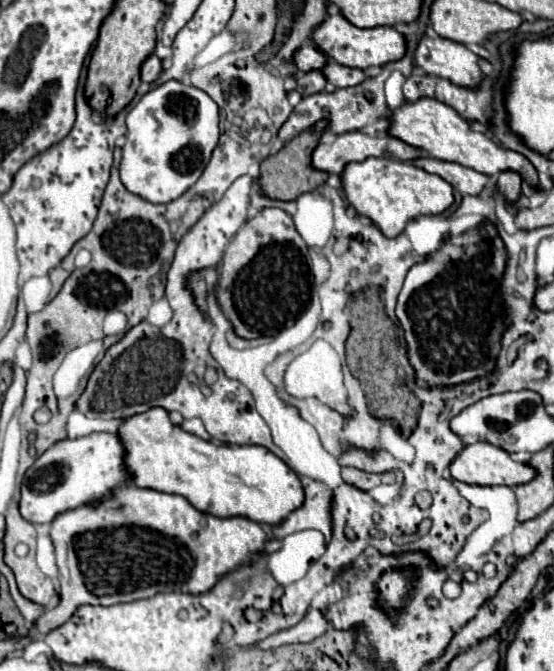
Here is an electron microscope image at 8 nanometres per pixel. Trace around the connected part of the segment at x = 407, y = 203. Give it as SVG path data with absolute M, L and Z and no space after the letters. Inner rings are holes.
M369 156L363 162L349 162L341 172L341 186L357 214L367 216L387 238L403 232L405 224L419 214L441 214L453 204L453 188L439 176L429 174L409 162Z

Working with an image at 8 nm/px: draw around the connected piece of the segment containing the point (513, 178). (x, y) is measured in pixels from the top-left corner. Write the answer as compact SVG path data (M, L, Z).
M505 170L499 174L497 178L497 188L503 192L503 196L509 200L509 202L515 202L521 194L521 174L519 172L513 172L513 170Z

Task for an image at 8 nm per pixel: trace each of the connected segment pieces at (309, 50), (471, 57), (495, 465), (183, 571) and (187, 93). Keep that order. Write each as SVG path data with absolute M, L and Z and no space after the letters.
M305 44L305 46L301 46L301 48L293 54L293 62L295 62L297 70L309 72L309 70L321 70L321 66L325 66L327 58L325 58L325 54L321 54L315 46Z
M428 27L415 50L415 64L431 76L441 76L459 86L477 86L481 70L477 56L463 44L443 38Z
M475 442L465 446L455 460L449 464L449 474L451 478L465 482L465 484L479 484L479 486L495 486L495 484L505 484L505 486L517 486L525 484L535 478L535 470L523 462L515 462L509 458L509 454L497 446L491 446L489 442Z
M125 482L117 484L117 488L113 488L111 494L107 494L97 504L83 504L79 508L57 514L51 522L49 536L57 556L61 598L53 610L45 610L35 622L33 630L43 634L65 622L81 604L111 606L119 602L149 598L157 592L201 594L211 590L219 576L249 562L251 556L257 554L267 540L267 534L259 522L243 516L217 518L203 514L179 494L143 490Z
M169 80L149 90L127 114L127 142L121 158L121 182L133 194L161 204L179 198L207 166L219 140L217 104L199 88Z

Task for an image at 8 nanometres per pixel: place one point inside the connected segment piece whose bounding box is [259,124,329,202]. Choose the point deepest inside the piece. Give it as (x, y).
(286, 175)

